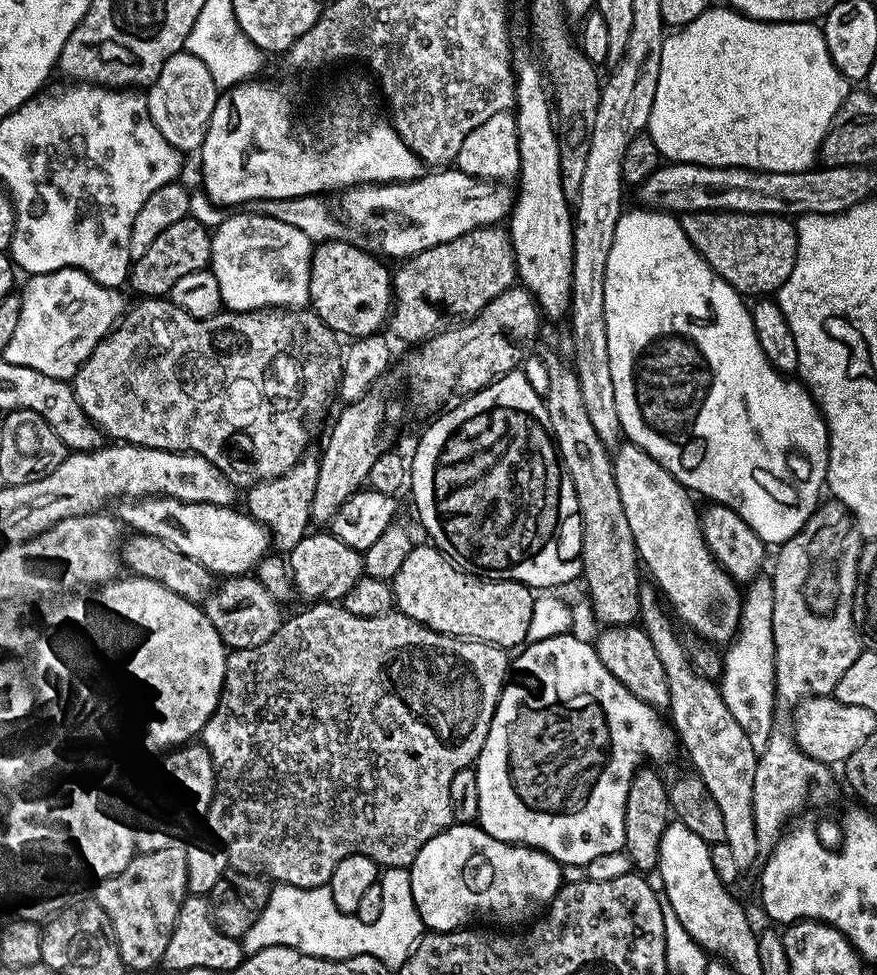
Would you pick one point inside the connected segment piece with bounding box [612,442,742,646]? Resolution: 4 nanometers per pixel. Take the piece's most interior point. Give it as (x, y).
(666, 526)

